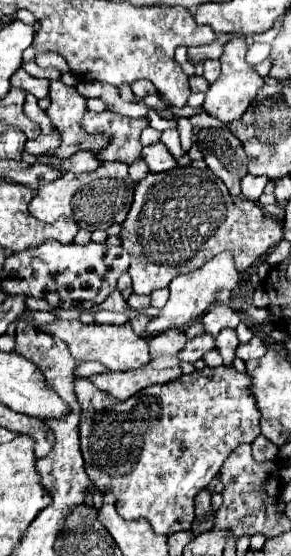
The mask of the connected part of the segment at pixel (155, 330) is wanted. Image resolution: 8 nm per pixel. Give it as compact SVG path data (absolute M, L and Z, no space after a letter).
M221 252L217 254L215 258L211 258L207 264L203 264L201 268L189 272L189 274L179 274L177 278L171 280L169 284L169 300L167 304L161 308L161 314L155 316L149 326L147 326L147 336L155 336L155 334L161 334L169 328L181 328L181 326L187 326L189 322L193 322L195 318L203 316L215 302L213 294L221 288L227 288L227 290L233 290L239 282L239 272L235 268L235 260L233 260L233 254L231 252Z

